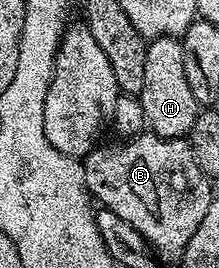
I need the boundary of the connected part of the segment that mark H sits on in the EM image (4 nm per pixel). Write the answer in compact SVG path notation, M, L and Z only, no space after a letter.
M162 35L160 39L148 42L145 53L145 82L141 84L141 93L137 98L144 110L144 121L150 134L160 135L162 139L190 136L201 104L197 97L193 97L193 89L189 89L189 80L185 77L185 49L176 36Z

